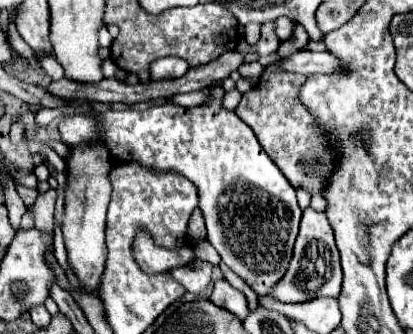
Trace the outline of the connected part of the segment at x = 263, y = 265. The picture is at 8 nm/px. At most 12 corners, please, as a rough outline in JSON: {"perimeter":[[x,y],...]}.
{"perimeter":[[223,108],[63,118],[69,146],[177,170],[209,244],[267,296],[293,256],[295,188]]}

